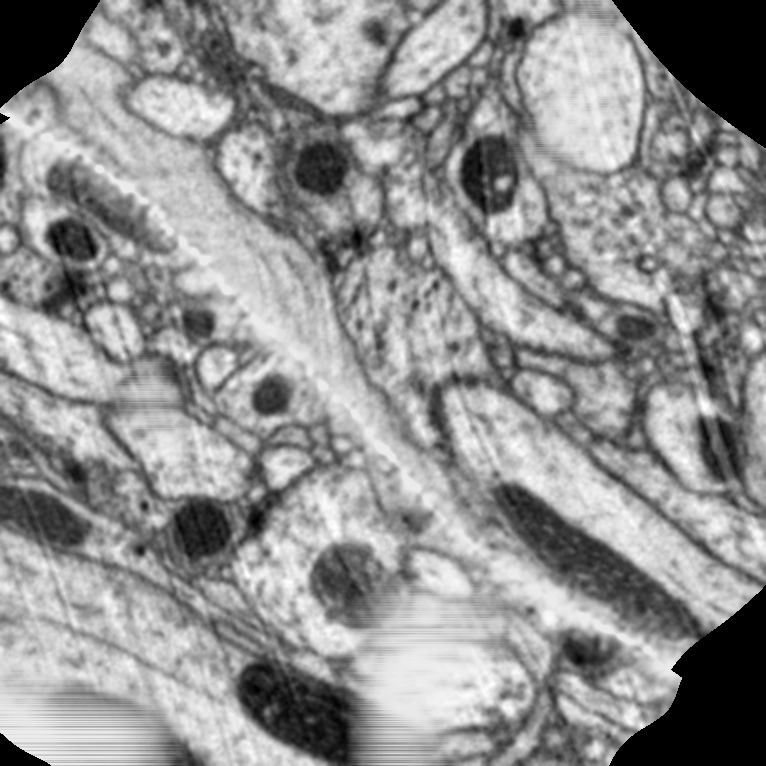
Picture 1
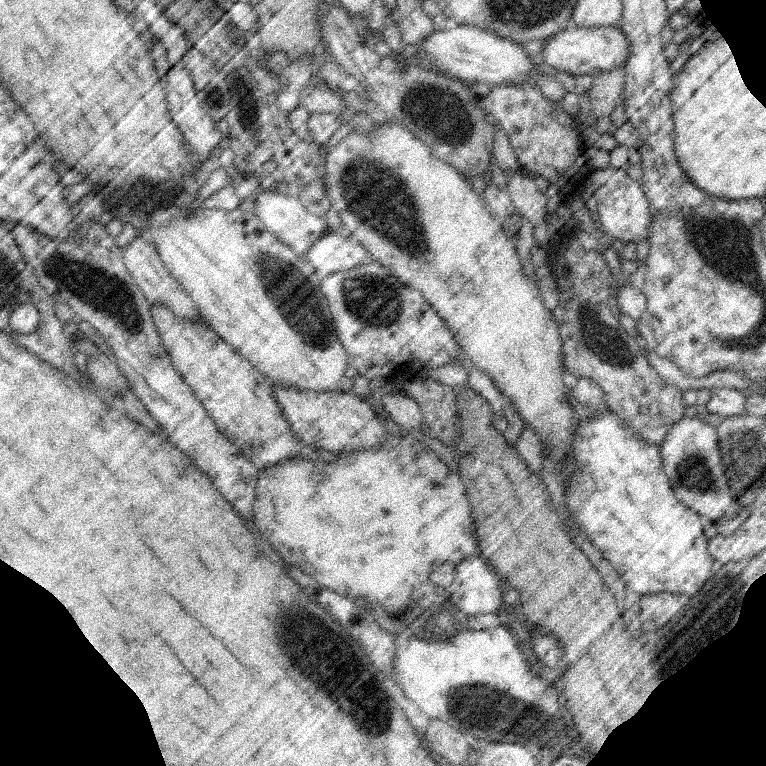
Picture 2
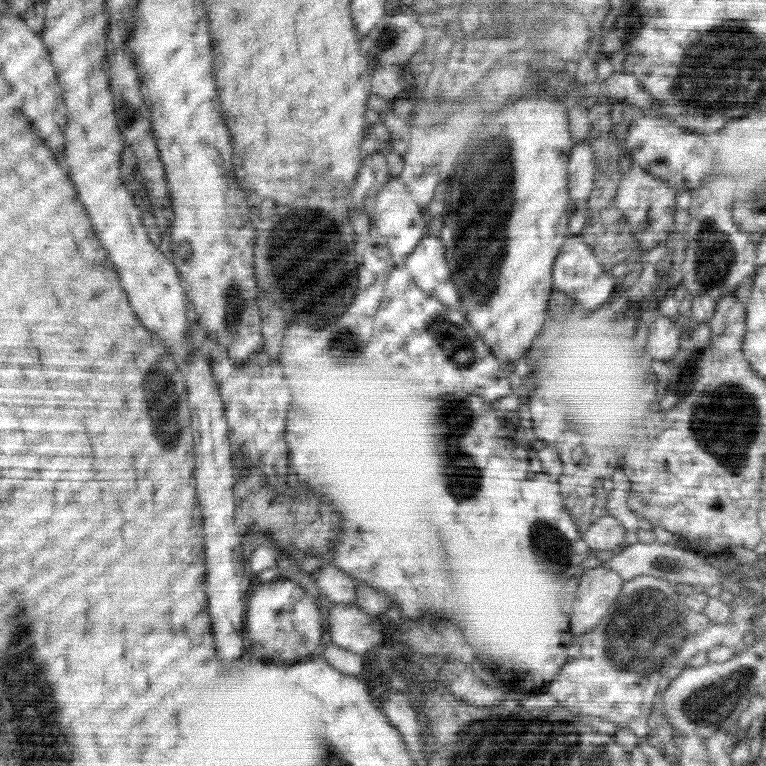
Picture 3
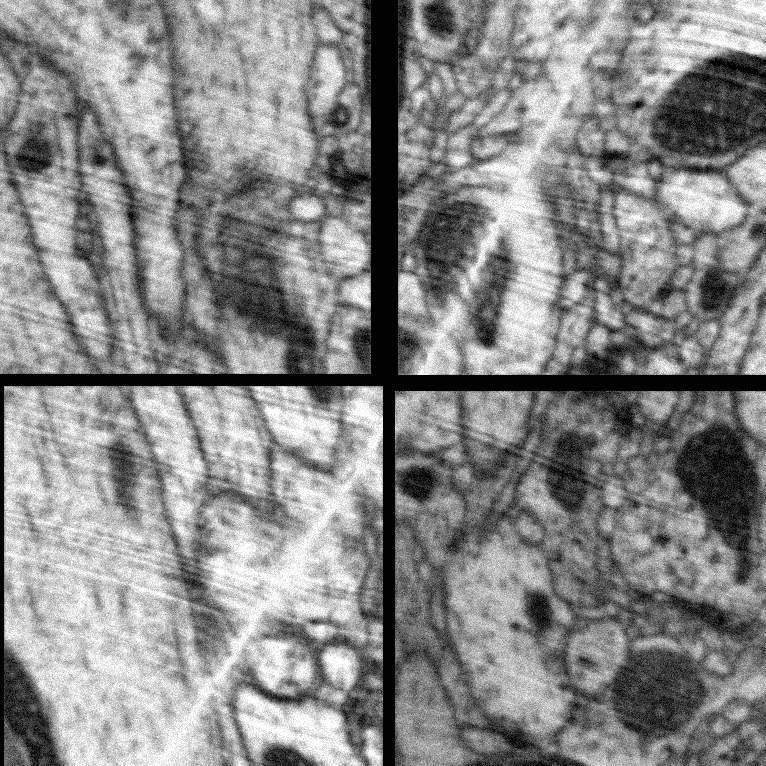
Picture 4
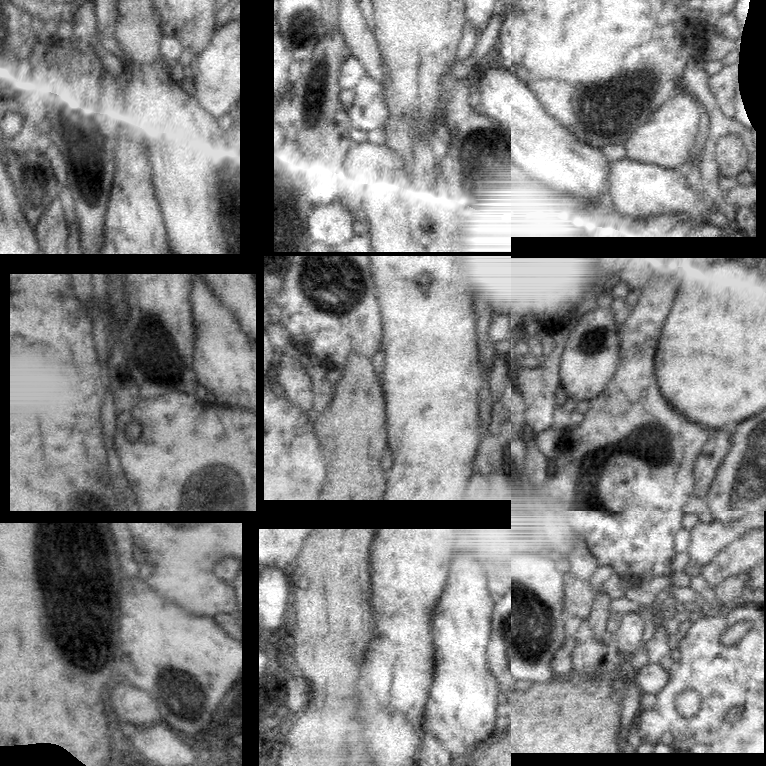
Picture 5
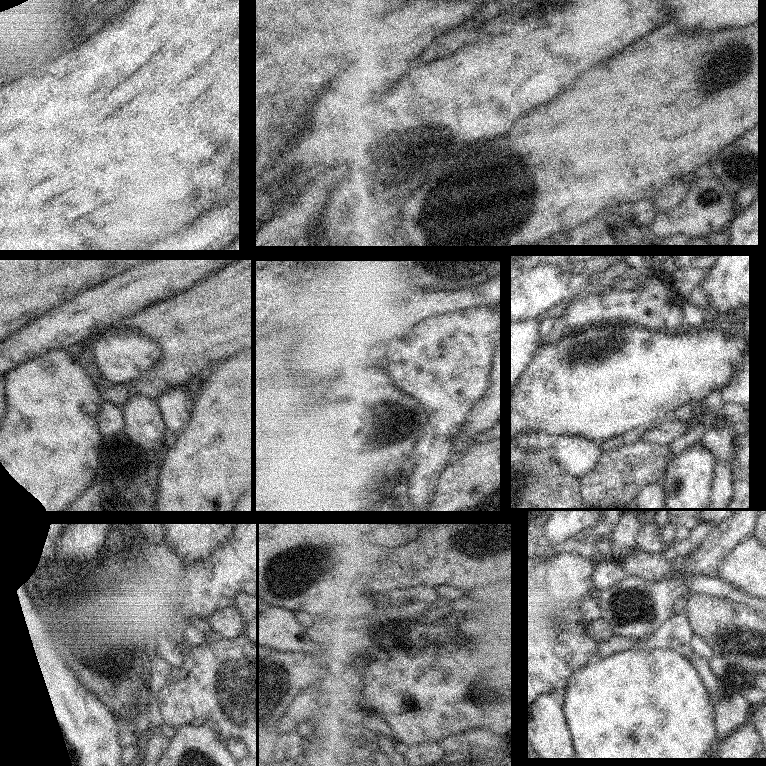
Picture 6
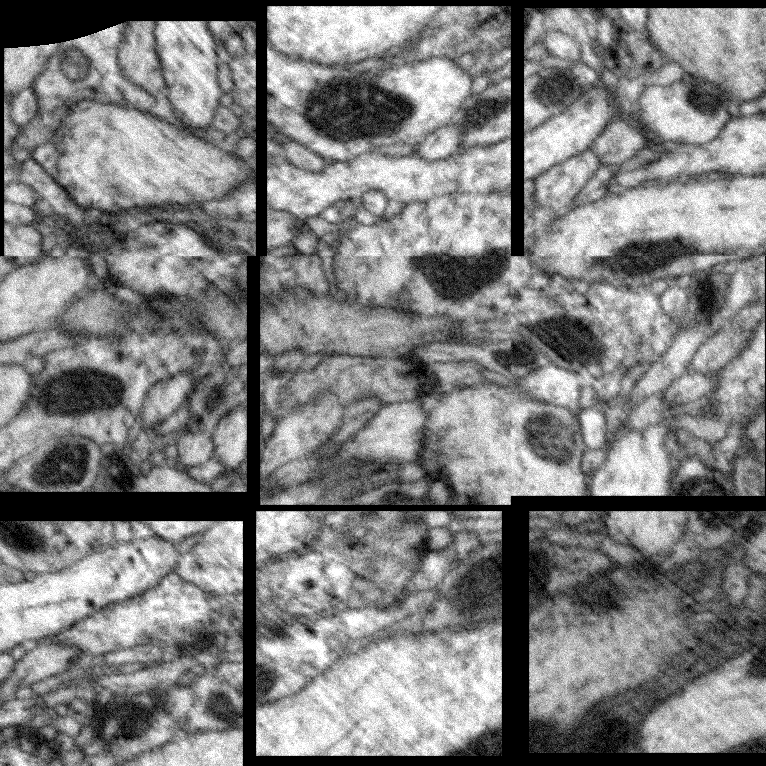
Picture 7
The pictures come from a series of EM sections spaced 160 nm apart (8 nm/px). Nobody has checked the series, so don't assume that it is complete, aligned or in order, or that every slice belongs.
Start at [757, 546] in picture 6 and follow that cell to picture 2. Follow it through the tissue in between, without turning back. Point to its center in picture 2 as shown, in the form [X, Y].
[599, 4]

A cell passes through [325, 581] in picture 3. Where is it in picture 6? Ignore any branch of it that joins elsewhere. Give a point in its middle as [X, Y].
[174, 407]

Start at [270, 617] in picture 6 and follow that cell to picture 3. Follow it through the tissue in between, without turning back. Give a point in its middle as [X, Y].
[597, 590]

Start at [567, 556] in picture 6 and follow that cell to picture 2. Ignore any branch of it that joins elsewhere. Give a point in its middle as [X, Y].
[624, 211]

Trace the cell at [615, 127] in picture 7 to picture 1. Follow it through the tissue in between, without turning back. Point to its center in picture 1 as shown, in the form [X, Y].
[606, 399]

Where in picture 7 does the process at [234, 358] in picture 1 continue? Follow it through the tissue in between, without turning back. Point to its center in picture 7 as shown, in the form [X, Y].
[231, 438]

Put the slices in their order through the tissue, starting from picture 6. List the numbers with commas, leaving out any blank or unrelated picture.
6, 3, 4, 2, 5, 1, 7

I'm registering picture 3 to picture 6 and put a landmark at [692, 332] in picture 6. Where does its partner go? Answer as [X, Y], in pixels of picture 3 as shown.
[514, 84]

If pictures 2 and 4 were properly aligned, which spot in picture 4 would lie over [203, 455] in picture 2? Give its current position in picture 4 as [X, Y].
[162, 421]

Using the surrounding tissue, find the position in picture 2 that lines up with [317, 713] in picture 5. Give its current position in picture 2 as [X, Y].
[570, 643]

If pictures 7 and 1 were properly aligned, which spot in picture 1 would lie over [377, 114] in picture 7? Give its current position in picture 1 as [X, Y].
[499, 187]

